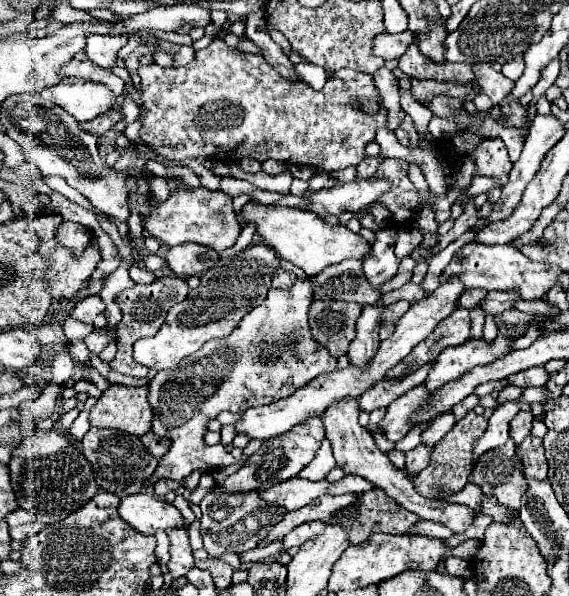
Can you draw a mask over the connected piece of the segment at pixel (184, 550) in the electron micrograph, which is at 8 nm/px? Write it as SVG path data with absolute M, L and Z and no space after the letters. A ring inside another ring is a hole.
M174 528L174 530L168 530L166 534L170 538L168 570L172 574L172 580L184 578L186 572L194 568L194 556L192 556L192 548L188 542L188 532L186 528Z

